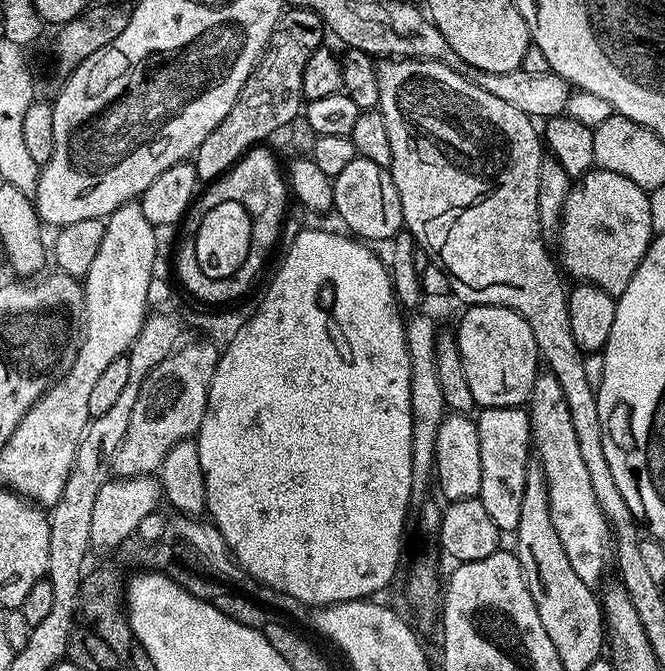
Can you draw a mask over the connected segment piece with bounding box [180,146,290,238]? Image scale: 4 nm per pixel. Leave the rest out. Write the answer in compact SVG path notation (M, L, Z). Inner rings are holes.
M257 146L242 157L232 168L214 181L209 181L207 186L197 195L188 208L180 224L182 238L195 237L198 226L202 220L219 202L234 201L242 204L248 214L251 214L252 208L256 208L256 200L260 200L260 212L272 212L272 224L276 220L286 220L286 206L290 201L290 189L287 185L287 179L280 168L275 156L266 146ZM256 184L260 184L260 196L256 196Z

